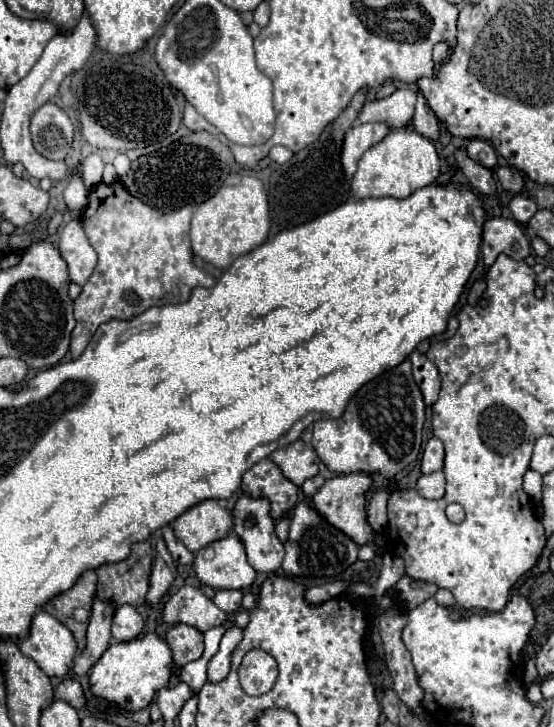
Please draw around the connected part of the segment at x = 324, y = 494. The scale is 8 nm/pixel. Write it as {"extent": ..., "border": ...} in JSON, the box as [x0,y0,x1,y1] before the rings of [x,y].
{"extent":[311,474,377,546],"border":[[[345,474],[345,476],[335,476],[327,480],[319,492],[311,498],[311,506],[335,528],[339,528],[343,534],[347,534],[357,546],[365,546],[371,540],[375,542],[377,532],[371,530],[367,516],[365,516],[365,496],[371,486],[371,476],[369,474]]]}

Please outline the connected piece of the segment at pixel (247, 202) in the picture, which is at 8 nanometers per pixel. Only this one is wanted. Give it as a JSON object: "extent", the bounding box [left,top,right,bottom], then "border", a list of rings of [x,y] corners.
{"extent":[189,174,269,270],"border":[[[231,174],[217,190],[217,194],[197,208],[191,220],[189,236],[193,252],[199,258],[213,264],[215,268],[227,270],[233,264],[235,256],[241,256],[243,252],[249,252],[251,248],[263,244],[269,236],[269,228],[269,204],[263,182],[259,178]]]}

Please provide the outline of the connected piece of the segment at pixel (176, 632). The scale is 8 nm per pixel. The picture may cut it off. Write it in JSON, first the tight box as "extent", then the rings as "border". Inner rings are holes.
{"extent":[165,624,203,666],"border":[[[177,624],[167,632],[165,638],[173,650],[173,658],[177,666],[185,666],[187,662],[201,658],[203,640],[199,640],[199,636],[203,636],[203,632],[187,624]]]}

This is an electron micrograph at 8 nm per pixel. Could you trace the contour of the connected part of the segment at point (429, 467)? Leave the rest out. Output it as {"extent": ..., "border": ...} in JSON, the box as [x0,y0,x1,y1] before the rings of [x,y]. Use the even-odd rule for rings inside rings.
{"extent":[421,436,443,474],"border":[[[435,436],[427,442],[421,458],[421,472],[429,474],[435,470],[443,470],[443,442]]]}

